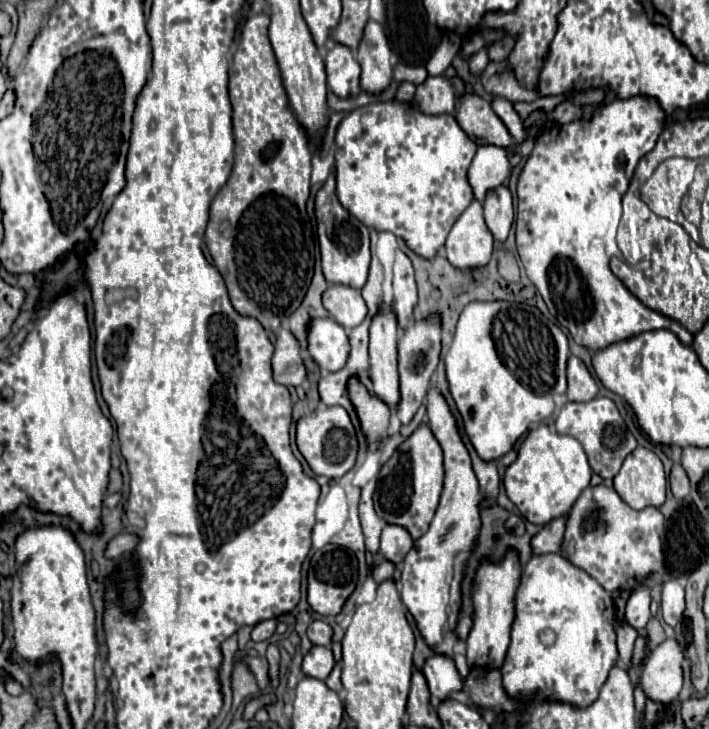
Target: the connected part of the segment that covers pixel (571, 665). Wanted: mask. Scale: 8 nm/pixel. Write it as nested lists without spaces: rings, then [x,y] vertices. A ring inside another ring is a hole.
[[[546,553],[532,557],[524,567],[514,603],[516,619],[512,623],[512,643],[500,669],[506,695],[520,701],[524,707],[532,707],[538,701],[564,701],[568,705],[576,705],[576,709],[592,705],[608,679],[608,673],[612,671],[612,665],[616,665],[620,659],[616,647],[616,613],[612,595],[604,591],[596,579],[592,579],[580,567],[568,563],[562,555]],[[546,629],[554,631],[556,635],[552,645],[544,645],[540,641],[540,635]]]

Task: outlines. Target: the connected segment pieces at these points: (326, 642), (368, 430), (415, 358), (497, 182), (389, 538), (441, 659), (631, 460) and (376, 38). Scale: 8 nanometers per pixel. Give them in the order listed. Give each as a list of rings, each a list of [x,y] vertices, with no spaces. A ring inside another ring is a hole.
[[[312,621],[312,625],[308,627],[308,639],[314,645],[330,647],[332,645],[332,627],[326,621]]]
[[[356,379],[350,381],[348,385],[348,393],[350,399],[358,411],[362,429],[368,437],[370,447],[378,445],[378,439],[386,435],[386,427],[388,427],[388,417],[390,417],[390,409],[386,403],[382,403],[378,397],[370,397],[364,389],[364,385]]]
[[[432,313],[426,319],[420,319],[414,325],[410,325],[398,341],[398,373],[400,373],[400,393],[402,395],[400,395],[396,413],[404,425],[408,425],[412,421],[422,399],[428,393],[430,379],[436,373],[436,367],[440,363],[440,351],[442,351],[440,337],[442,337],[442,317],[440,317],[440,313]]]
[[[482,145],[468,169],[468,183],[476,201],[484,201],[486,193],[500,187],[510,173],[508,153],[502,147]]]
[[[386,525],[380,537],[380,553],[386,561],[400,565],[404,557],[408,555],[408,549],[412,549],[412,537],[404,527],[398,525]]]
[[[432,655],[422,667],[422,673],[428,681],[432,701],[436,705],[450,699],[452,693],[462,691],[462,677],[454,667],[454,661],[446,655]]]
[[[634,449],[614,479],[618,495],[636,511],[660,507],[666,501],[666,473],[662,461],[650,449]],[[618,481],[618,489],[616,489]]]
[[[368,19],[364,35],[356,53],[356,61],[362,67],[362,89],[368,93],[384,91],[392,81],[390,47],[384,29],[374,19]]]

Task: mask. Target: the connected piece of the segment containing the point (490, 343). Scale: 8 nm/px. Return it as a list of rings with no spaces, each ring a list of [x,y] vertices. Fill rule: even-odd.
[[[474,301],[464,307],[444,363],[448,387],[462,415],[464,431],[482,461],[498,461],[516,445],[530,425],[540,425],[552,415],[554,395],[566,393],[568,355],[568,337],[536,307],[514,305],[508,301]]]

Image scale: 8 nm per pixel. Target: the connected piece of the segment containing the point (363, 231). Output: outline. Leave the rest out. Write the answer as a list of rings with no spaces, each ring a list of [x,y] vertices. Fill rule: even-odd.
[[[334,173],[328,177],[324,187],[316,195],[316,223],[318,223],[318,243],[322,255],[322,271],[328,283],[340,283],[354,289],[366,285],[370,267],[370,233],[364,223],[352,217],[336,197]]]

